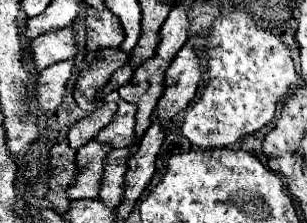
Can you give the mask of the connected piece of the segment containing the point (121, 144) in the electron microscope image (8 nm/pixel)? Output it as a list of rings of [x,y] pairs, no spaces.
[[[117,100],[117,114],[109,126],[105,126],[95,140],[109,144],[111,148],[127,148],[133,146],[137,136],[135,136],[135,114],[137,106],[125,100]]]

